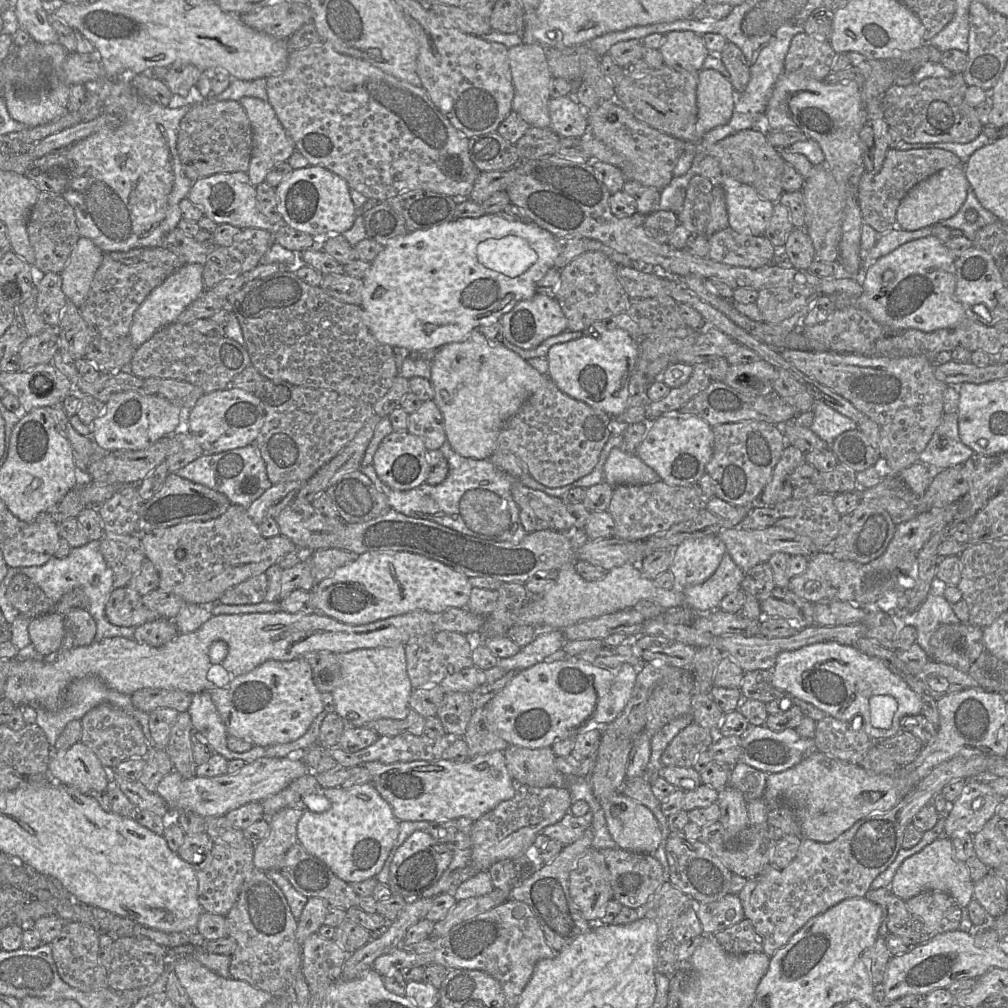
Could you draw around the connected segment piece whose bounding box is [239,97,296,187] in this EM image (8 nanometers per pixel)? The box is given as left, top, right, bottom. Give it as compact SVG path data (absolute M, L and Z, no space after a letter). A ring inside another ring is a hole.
M243 97L239 102L252 128L252 156L247 174L251 183L256 187L265 181L267 174L275 165L286 162L296 148L268 101L255 97Z

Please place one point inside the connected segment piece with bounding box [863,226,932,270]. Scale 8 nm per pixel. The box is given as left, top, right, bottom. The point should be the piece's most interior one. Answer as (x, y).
(892, 239)

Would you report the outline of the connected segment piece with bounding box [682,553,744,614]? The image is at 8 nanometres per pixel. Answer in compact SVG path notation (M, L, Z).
M728 553L723 556L714 574L702 584L682 589L684 604L694 612L706 614L718 609L721 600L729 593L741 589L744 572Z

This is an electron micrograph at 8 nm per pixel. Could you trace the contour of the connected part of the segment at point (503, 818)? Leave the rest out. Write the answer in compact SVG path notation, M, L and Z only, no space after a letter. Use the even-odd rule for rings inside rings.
M515 784L515 795L512 799L499 803L494 809L482 815L473 823L470 832L470 849L472 865L478 871L488 871L496 862L515 858L525 854L530 848L540 831L549 825L559 822L570 810L571 796L567 788L549 786L544 788Z

